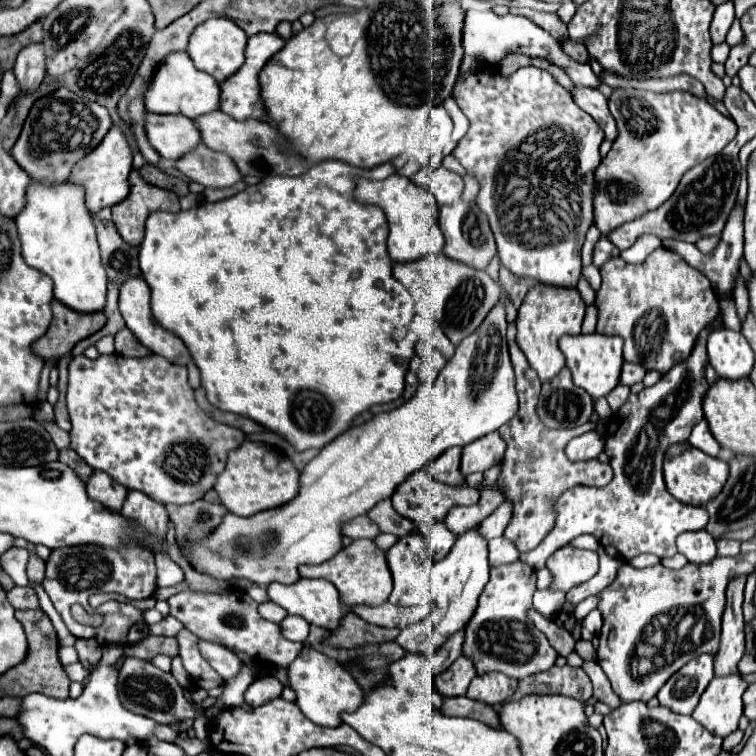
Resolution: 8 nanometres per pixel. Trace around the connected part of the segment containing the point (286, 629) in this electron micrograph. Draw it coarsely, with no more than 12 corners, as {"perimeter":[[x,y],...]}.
{"perimeter":[[287,616],[279,624],[283,636],[305,642],[309,622]]}

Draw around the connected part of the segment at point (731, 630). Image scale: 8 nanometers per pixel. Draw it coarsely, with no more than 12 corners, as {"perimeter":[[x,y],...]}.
{"perimeter":[[745,576],[727,586],[715,676],[739,672],[745,654]]}

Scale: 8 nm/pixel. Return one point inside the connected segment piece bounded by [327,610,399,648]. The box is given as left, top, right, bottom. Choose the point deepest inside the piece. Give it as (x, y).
(352, 631)

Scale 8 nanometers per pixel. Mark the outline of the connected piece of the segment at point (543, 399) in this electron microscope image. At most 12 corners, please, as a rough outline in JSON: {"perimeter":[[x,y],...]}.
{"perimeter":[[569,368],[541,386],[537,414],[547,428],[589,422],[593,398]]}

